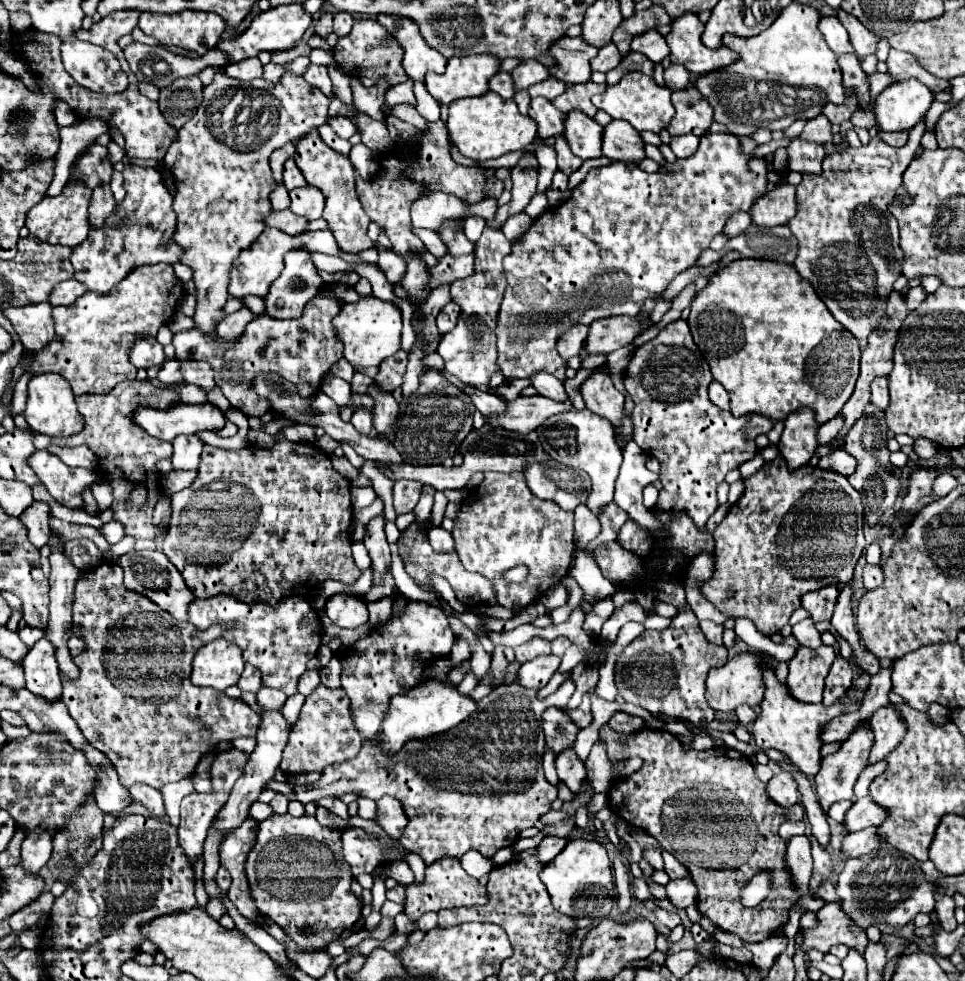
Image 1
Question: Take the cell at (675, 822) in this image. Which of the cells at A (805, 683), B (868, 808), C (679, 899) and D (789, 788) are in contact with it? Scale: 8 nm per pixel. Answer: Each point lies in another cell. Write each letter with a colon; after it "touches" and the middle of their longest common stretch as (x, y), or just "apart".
A: apart
B: apart
C: touches (696, 888)
D: touches (775, 801)

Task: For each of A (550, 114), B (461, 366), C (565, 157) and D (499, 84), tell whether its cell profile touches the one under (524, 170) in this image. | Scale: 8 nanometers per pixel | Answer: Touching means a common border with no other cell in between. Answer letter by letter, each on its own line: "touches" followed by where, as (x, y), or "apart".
A: apart
B: touches (493, 226)
C: apart
D: apart

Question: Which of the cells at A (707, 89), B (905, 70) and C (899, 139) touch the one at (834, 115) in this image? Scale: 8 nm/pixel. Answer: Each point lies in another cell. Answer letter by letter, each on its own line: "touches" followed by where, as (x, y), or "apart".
A: touches (834, 103)
B: apart
C: apart

